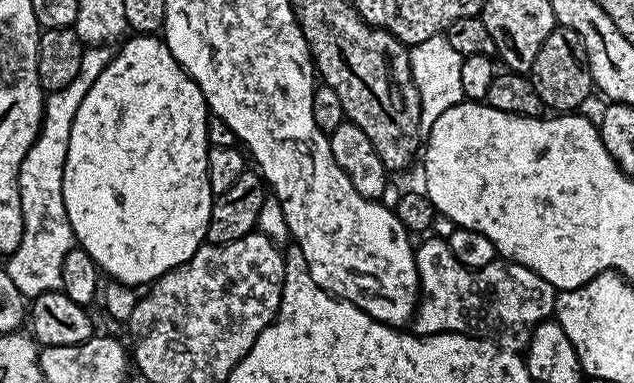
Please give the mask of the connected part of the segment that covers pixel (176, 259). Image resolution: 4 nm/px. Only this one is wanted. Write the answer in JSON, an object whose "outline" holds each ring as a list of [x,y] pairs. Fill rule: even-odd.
{"outline":[[[132,35],[119,46],[112,62],[94,79],[90,91],[86,91],[86,99],[82,99],[82,107],[78,107],[78,115],[74,115],[74,123],[70,127],[70,143],[62,175],[62,195],[66,215],[70,219],[70,227],[76,236],[76,245],[85,249],[105,274],[108,273],[113,282],[124,286],[139,287],[159,280],[164,273],[185,264],[205,244],[208,236],[208,220],[212,214],[214,194],[208,182],[208,136],[206,123],[210,110],[198,83],[174,59],[164,40],[156,35]]]}

